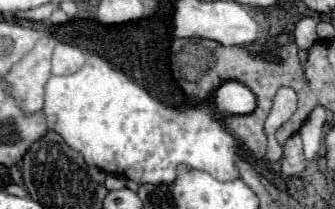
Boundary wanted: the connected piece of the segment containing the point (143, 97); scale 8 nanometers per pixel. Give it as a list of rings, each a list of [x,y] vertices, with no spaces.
[[[82,49],[84,53],[84,67],[72,75],[62,77],[50,77],[46,83],[46,101],[44,101],[44,113],[48,127],[56,131],[70,149],[76,149],[82,153],[84,161],[88,165],[98,167],[106,173],[124,175],[130,181],[136,181],[138,185],[152,183],[170,185],[176,181],[176,173],[180,165],[188,165],[190,169],[200,169],[216,177],[218,181],[234,181],[240,177],[236,161],[240,159],[240,147],[238,139],[226,129],[224,117],[230,115],[248,115],[256,109],[256,97],[254,93],[240,81],[224,81],[216,91],[214,97],[208,103],[200,105],[188,105],[184,109],[174,109],[162,105],[158,99],[154,99],[144,87],[140,87],[134,79],[124,75],[120,69],[112,67],[108,61],[94,52]]]

